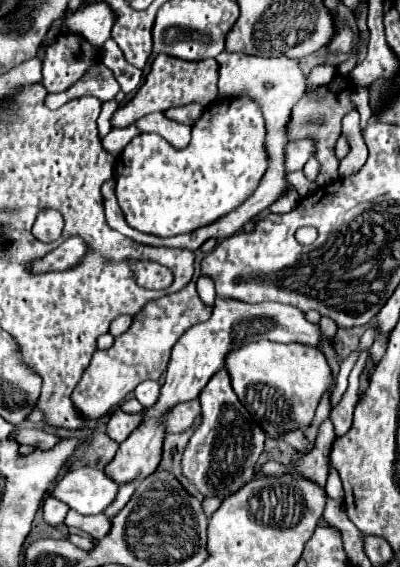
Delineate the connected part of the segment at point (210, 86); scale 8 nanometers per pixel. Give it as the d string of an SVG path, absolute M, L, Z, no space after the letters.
M159 54L153 60L151 72L145 78L145 88L139 88L133 100L129 100L123 108L117 110L111 124L115 128L125 128L135 120L151 114L151 112L165 112L173 106L185 106L191 102L209 104L217 98L217 62L207 58L203 62L183 62L181 58L171 58L167 54Z

